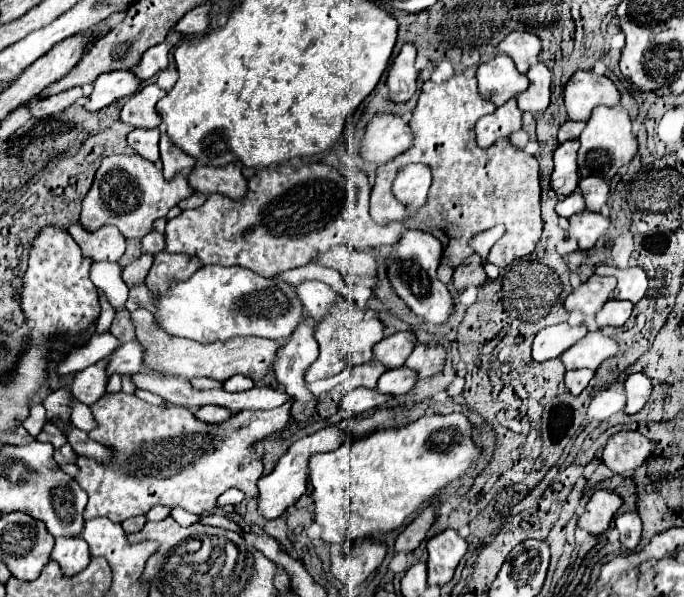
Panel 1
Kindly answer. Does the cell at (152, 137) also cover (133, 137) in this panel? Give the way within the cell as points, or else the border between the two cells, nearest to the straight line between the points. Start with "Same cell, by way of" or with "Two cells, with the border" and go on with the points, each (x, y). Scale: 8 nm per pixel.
Same cell, by way of (142, 136)

